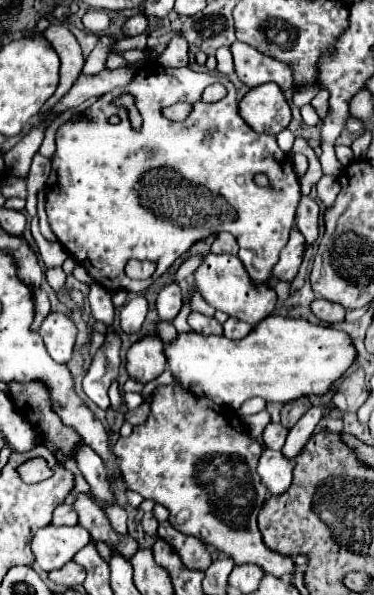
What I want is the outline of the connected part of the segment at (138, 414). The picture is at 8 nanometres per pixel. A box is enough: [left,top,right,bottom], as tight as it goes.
[125,399,151,425]

